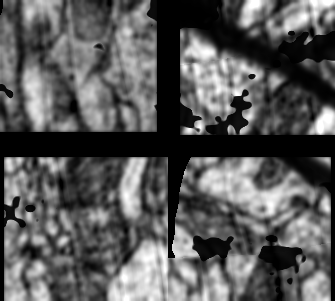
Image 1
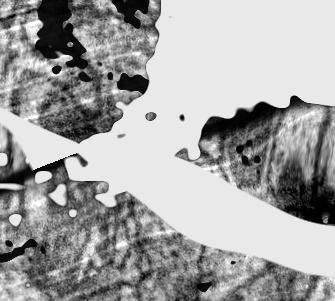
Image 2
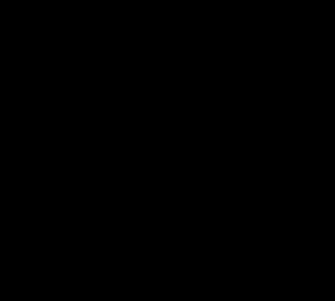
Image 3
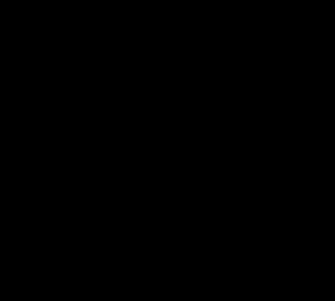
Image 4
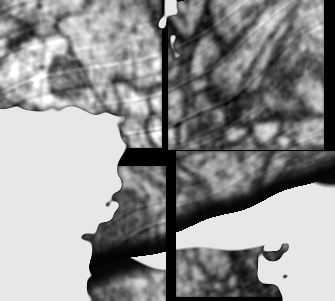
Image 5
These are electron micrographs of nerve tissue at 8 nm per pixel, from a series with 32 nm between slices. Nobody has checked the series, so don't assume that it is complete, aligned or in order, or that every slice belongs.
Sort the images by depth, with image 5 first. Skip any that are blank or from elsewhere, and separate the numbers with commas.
5, 1, 2

